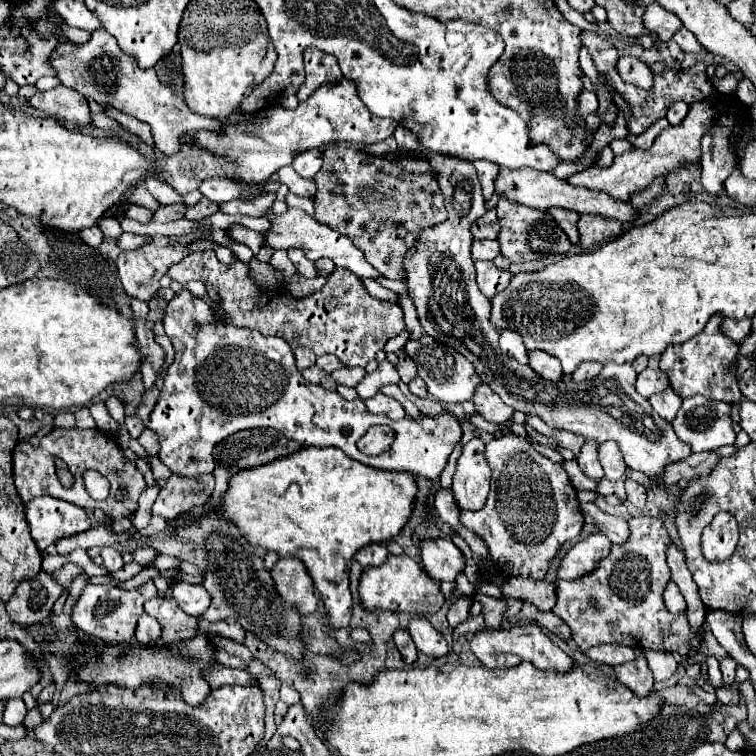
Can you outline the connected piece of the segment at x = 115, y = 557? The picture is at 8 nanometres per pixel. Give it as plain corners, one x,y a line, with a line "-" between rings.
111,546
101,548
101,558
103,558
105,568
107,568
109,572
117,572
117,570
123,566
121,552
119,552
119,550
115,550
115,548
111,548

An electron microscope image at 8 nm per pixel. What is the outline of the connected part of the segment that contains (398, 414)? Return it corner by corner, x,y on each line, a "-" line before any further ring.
375,394
373,398
365,400
365,406
369,408
371,414
383,414
383,416
387,416
387,418
391,418
391,420
401,420
401,418
405,418
403,406
401,406
397,400
389,398
389,396
383,396
383,394

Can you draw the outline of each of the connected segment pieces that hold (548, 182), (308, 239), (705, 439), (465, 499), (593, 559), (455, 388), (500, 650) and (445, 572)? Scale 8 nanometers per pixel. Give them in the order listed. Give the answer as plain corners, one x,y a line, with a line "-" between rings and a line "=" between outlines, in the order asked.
499,166
499,174
495,178
495,192
497,192
499,198
507,198
513,204
529,206
529,208
535,208
535,210
545,210
545,208
557,206
557,208
577,210
579,214
583,214
583,212
603,214
603,216
615,218
619,222
633,222
635,220
635,210
631,208
631,204
615,202
603,192
591,192
591,190
585,190
585,188
569,186
565,180
555,178
551,172
541,172
541,170
533,170
533,168
513,170
513,168
507,168
507,166
=
267,210
265,216
271,220
271,228
265,234
263,244
271,246
275,250
279,250
279,248
283,248
283,250
301,248
301,250
305,250
305,254
311,262
315,262
319,258
331,258
337,266
347,268
349,272
353,272
359,278
373,278
373,280
381,278
381,274
365,260
365,254
361,254
361,250
357,246
353,246
353,242
347,236
343,236
341,232
317,222
313,216
305,214
303,210
285,210
281,216
273,216
273,212
=
705,396
685,398
681,410
677,412
671,424
679,440
689,444
693,452
707,452
707,450
717,450
721,446
731,446
735,444
735,436
737,436
733,430
733,422
731,422
731,406
725,402
709,400
=
473,438
465,444
453,476
453,494
461,510
479,510
489,494
491,468
485,460
485,442
=
601,532
583,538
561,560
557,578
575,580
575,578
589,574
609,554
609,546
611,546
609,538
605,538
605,534
=
423,334
419,340
407,340
403,350
411,356
411,360
417,364
419,376
425,380
429,394
439,400
441,404
463,404
467,400
473,400
475,388
481,384
481,378
477,378
477,372
473,370
473,364
453,350
451,346
445,346
437,342
435,338
429,338
429,334
=
513,626
509,630
481,630
471,638
471,650
487,668
511,668
525,662
531,662
539,670
569,672
575,668
575,660
567,656
557,644
539,626
=
449,538
423,540
421,560
425,572
439,582
455,582
465,570
465,556

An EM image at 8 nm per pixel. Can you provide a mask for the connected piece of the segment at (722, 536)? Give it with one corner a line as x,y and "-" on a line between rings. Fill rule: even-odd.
719,512
703,530
703,556
709,562
723,562
733,556
739,540
737,520
729,512

